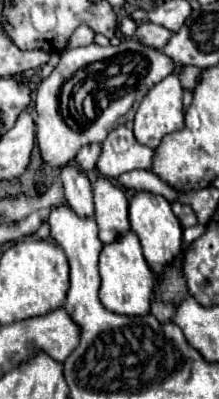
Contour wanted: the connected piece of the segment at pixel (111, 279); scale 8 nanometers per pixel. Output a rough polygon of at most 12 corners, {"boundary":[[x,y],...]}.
{"boundary":[[130,231],[100,253],[100,301],[148,315],[154,275]]}

